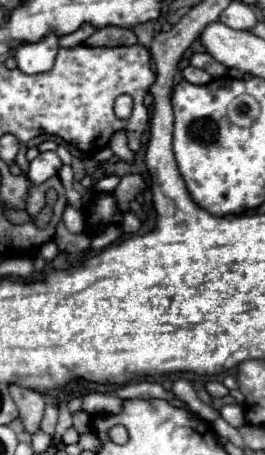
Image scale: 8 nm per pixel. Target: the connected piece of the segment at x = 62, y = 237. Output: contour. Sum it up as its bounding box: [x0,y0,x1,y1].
[55,222,89,254]

